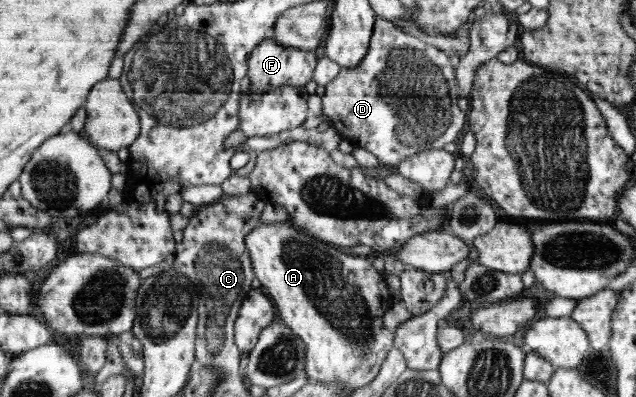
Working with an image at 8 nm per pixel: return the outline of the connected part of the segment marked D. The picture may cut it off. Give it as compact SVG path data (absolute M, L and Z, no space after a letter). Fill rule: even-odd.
M376 16L376 26L373 28L372 42L369 44L369 54L366 54L362 62L354 67L341 67L338 76L330 82L330 84L325 86L325 94L321 96L321 100L322 110L324 110L324 114L328 116L327 126L330 126L343 140L350 142L352 146L363 148L371 152L378 159L381 166L393 169L398 167L398 165L410 156L418 155L422 152L444 149L446 145L454 143L454 140L458 138L458 134L462 132L462 128L466 126L464 111L458 108L458 86L456 86L454 68L452 68L452 64L450 64L449 55L441 49L421 41L416 36L405 33L393 22L384 20L380 18L380 16Z

